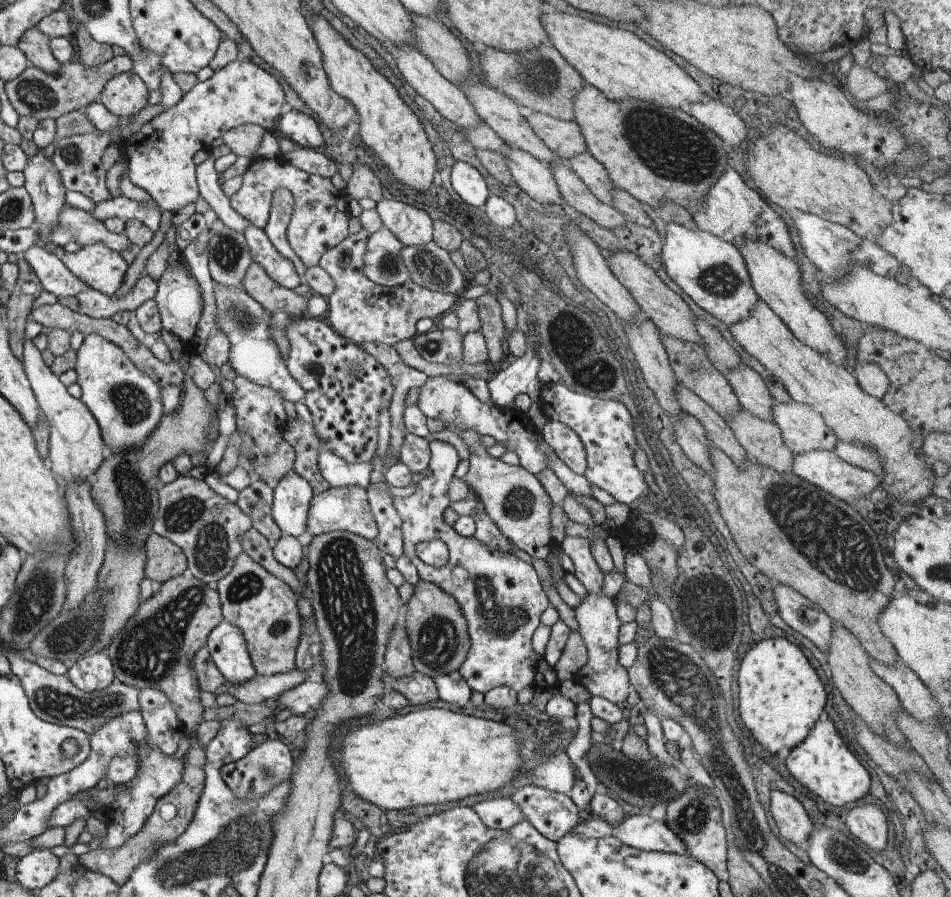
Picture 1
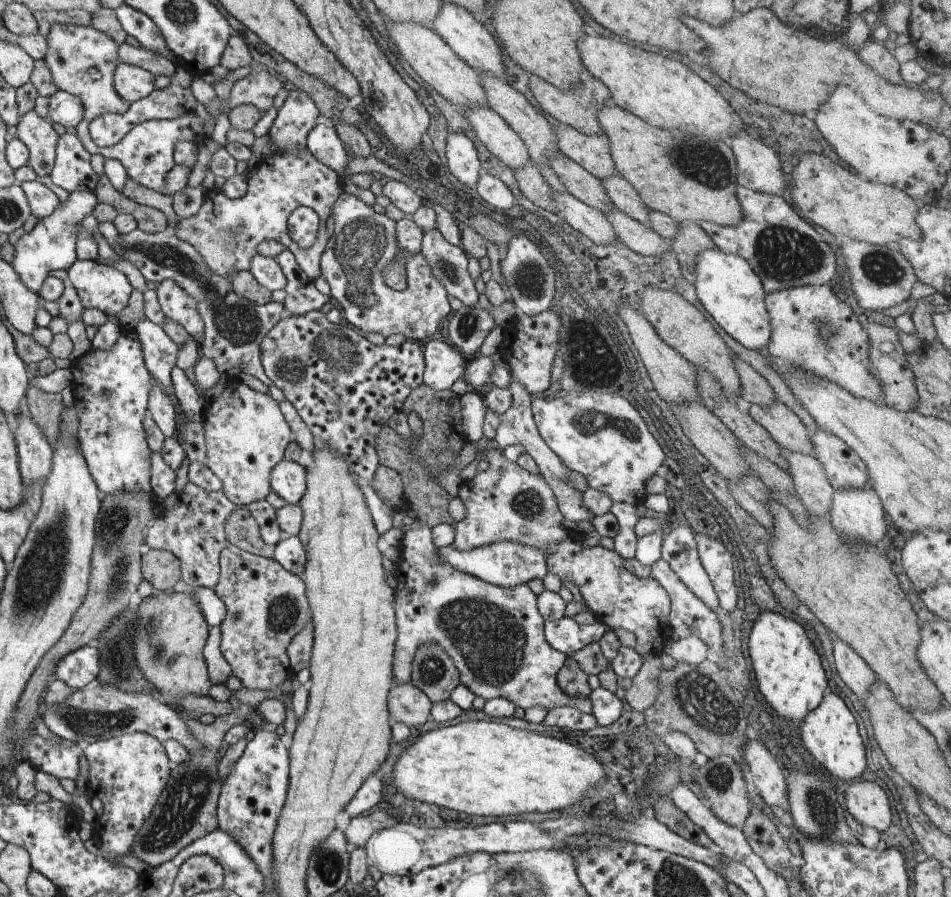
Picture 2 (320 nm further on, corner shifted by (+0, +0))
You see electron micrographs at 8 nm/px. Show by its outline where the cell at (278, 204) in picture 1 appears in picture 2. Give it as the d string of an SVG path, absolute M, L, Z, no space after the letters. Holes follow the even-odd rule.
M282 250L275 260L280 262L281 269L288 278L284 305L291 315L300 316L311 311L320 311L324 304L330 302L331 298L319 292L314 282L300 268L292 252Z

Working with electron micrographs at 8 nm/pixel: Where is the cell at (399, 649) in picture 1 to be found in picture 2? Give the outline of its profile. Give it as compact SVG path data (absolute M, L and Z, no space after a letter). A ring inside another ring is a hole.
M412 682L403 685L394 684L389 690L387 707L389 716L394 721L411 729L432 719L431 700Z

